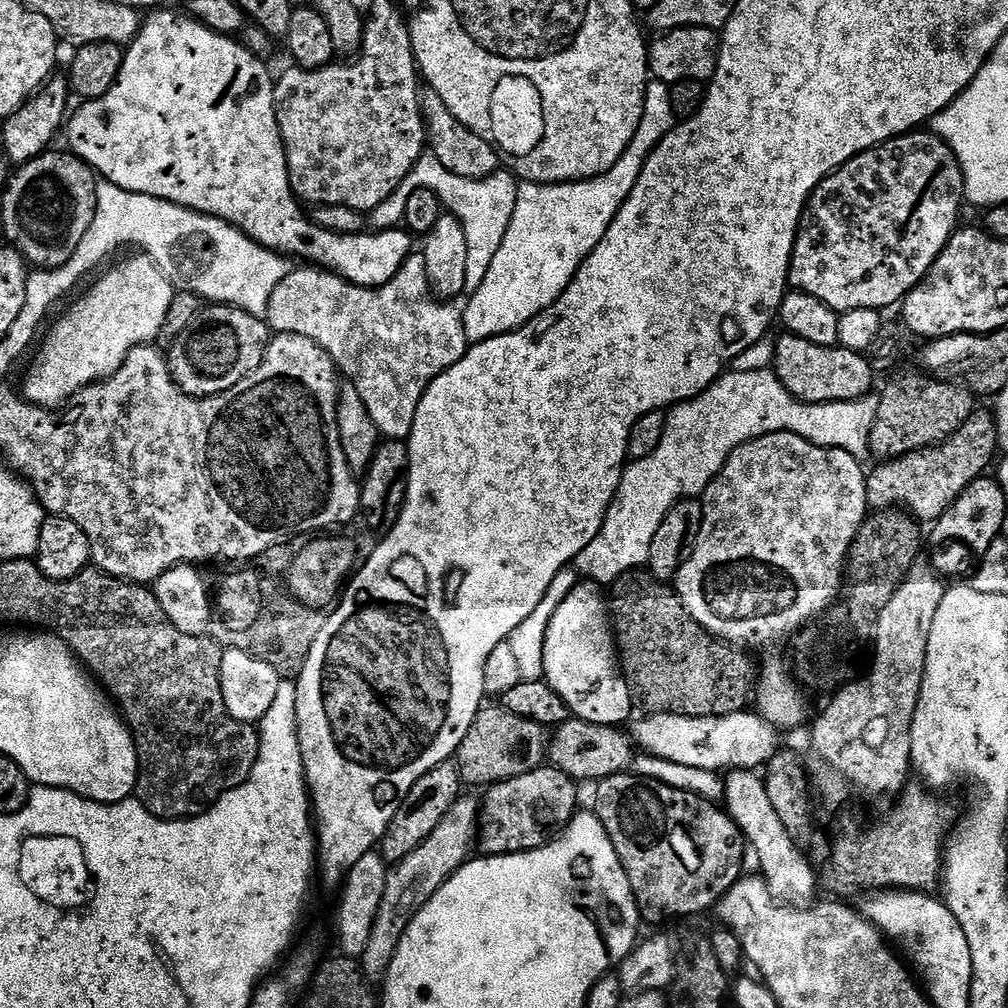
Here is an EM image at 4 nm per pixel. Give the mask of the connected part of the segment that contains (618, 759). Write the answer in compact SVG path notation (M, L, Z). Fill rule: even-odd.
M569 718L551 733L547 759L551 767L562 770L572 780L599 782L627 773L634 759L632 737L627 731L610 724L591 724L585 720Z

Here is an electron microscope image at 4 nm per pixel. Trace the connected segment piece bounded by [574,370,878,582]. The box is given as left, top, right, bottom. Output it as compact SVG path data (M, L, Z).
M725 371L724 375L713 382L701 396L696 396L693 400L685 400L667 413L662 442L658 442L658 450L654 450L654 454L641 460L631 461L625 467L612 504L608 508L608 513L604 515L602 530L598 530L590 546L586 546L576 555L575 572L580 578L591 578L596 582L611 582L622 574L643 569L650 558L650 542L654 542L654 534L658 534L658 526L662 526L662 518L668 516L668 511L678 501L696 498L703 494L709 482L723 470L730 454L752 440L775 432L793 432L811 444L823 448L846 450L855 460L867 461L866 458L869 459L870 456L868 439L877 414L878 399L872 394L850 402L803 404L784 389L775 371Z

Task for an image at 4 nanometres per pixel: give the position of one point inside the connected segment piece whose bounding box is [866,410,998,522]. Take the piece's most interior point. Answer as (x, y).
(928, 482)

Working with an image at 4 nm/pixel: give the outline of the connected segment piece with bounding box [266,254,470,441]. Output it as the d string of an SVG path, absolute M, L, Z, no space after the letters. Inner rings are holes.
M413 254L406 258L406 262L402 262L402 266L398 270L398 274L394 274L394 278L390 278L390 282L386 282L380 288L360 288L357 284L352 284L348 280L344 280L341 276L337 276L334 272L329 272L323 268L315 266L300 266L297 270L289 271L286 279L278 286L278 290L274 290L274 294L270 294L270 304L268 306L268 315L266 323L273 333L279 334L298 334L305 336L320 344L322 350L326 350L326 354L330 354L330 358L336 363L337 369L346 375L347 383L353 384L358 390L358 394L362 394L362 402L366 402L366 410L370 410L370 418L374 418L374 426L378 426L381 437L389 440L407 441L412 435L412 427L414 426L414 418L418 414L418 406L422 402L422 398L426 394L426 390L432 385L432 379L435 376L441 376L442 373L450 366L454 366L464 357L465 352L470 347L470 342L466 338L466 330L464 329L464 318L459 311L456 312L451 308L451 303L441 302L437 297L432 295L432 288L428 284L426 278L426 258L423 254Z

